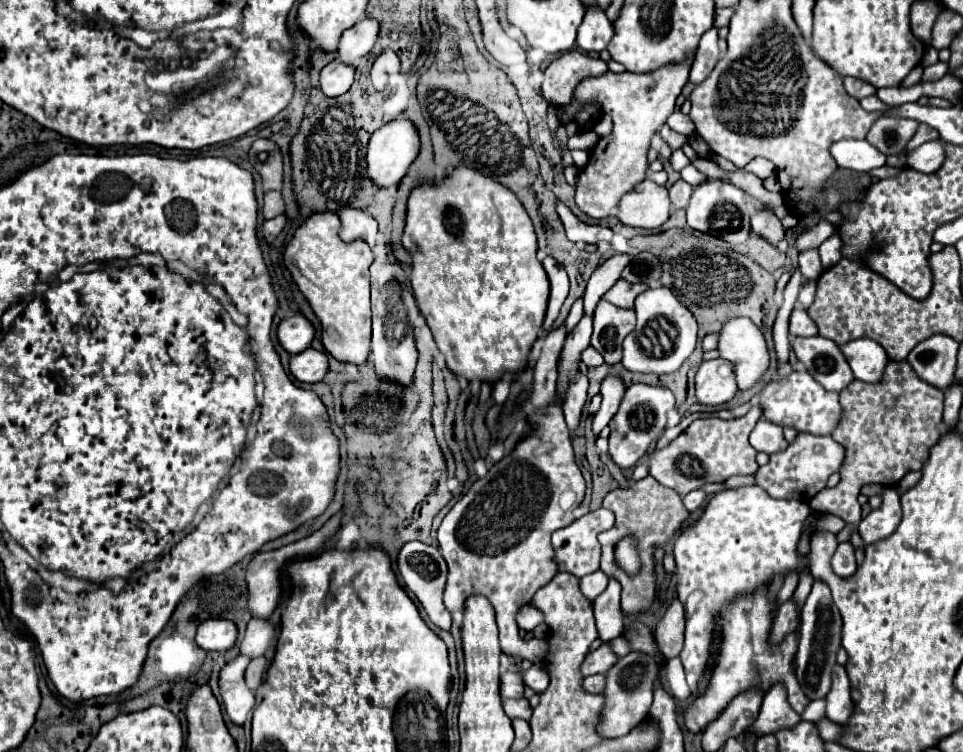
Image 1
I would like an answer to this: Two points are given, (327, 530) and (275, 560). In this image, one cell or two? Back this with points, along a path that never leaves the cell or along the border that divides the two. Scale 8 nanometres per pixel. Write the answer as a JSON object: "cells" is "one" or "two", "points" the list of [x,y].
{"cells":"one","points":[[301,547]]}

